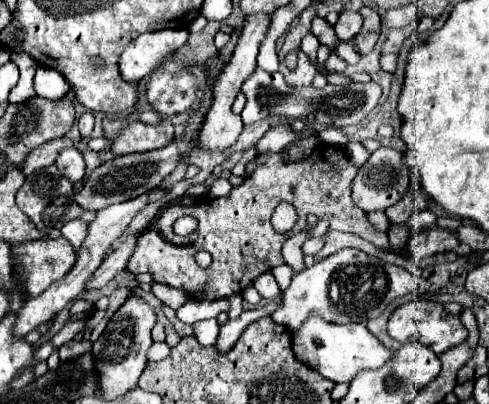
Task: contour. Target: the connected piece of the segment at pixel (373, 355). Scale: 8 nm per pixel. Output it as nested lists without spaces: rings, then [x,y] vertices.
[[[310,316],[300,330],[292,334],[294,354],[312,370],[332,382],[352,382],[362,370],[376,370],[386,364],[394,352],[388,350],[364,324],[328,324],[320,316]]]

